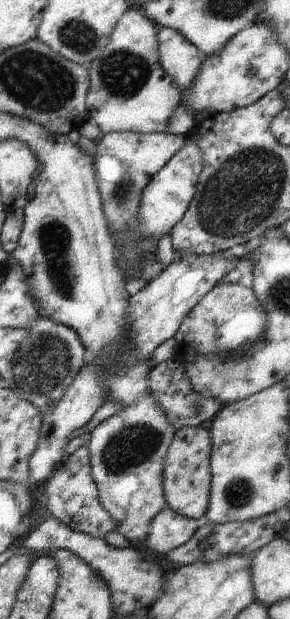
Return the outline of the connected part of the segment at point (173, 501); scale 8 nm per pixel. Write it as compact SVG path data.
M207 425L177 431L164 461L163 491L167 507L187 519L202 518L209 507L211 431Z

